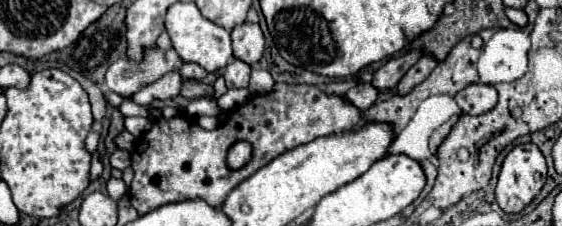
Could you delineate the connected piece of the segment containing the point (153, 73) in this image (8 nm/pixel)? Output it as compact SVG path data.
M149 46L143 50L141 62L131 62L127 56L113 62L105 74L105 80L109 90L123 96L131 96L141 88L157 82L171 70L179 70L185 80L203 80L207 76L201 66L181 62L173 48L161 50L157 46Z

